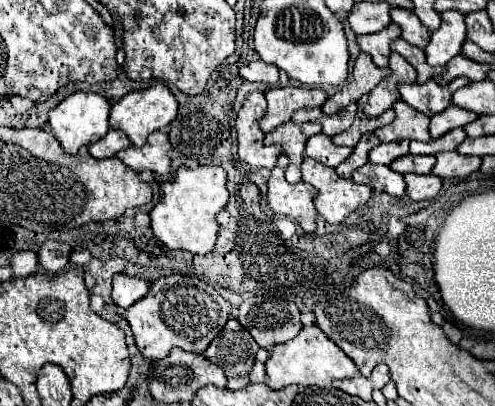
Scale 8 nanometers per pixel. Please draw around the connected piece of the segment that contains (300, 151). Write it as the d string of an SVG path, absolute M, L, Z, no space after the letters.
M292 121L276 127L272 133L266 133L266 143L278 143L284 153L290 157L290 165L286 169L286 181L298 183L300 181L300 165L304 159L304 143L308 137L320 133L320 123L304 123L296 125Z

